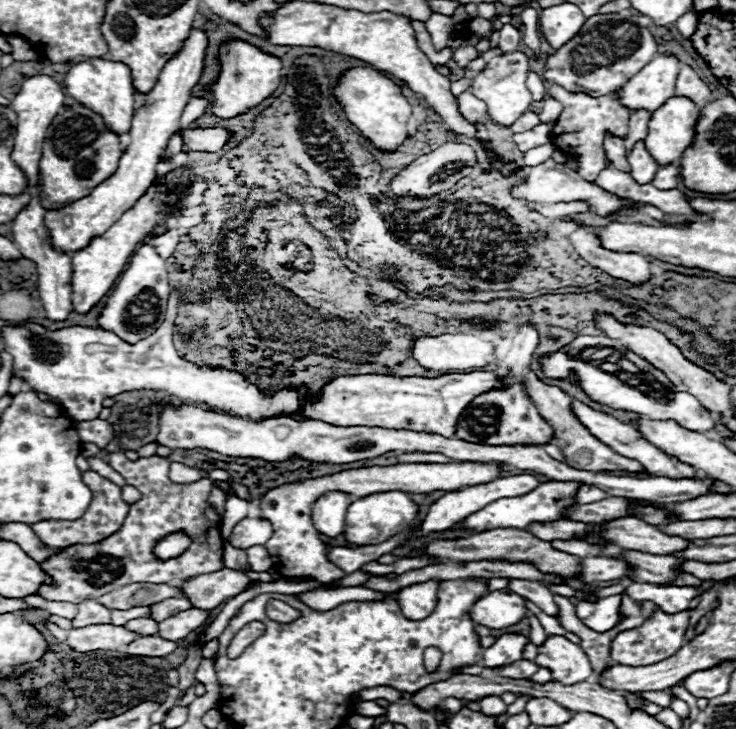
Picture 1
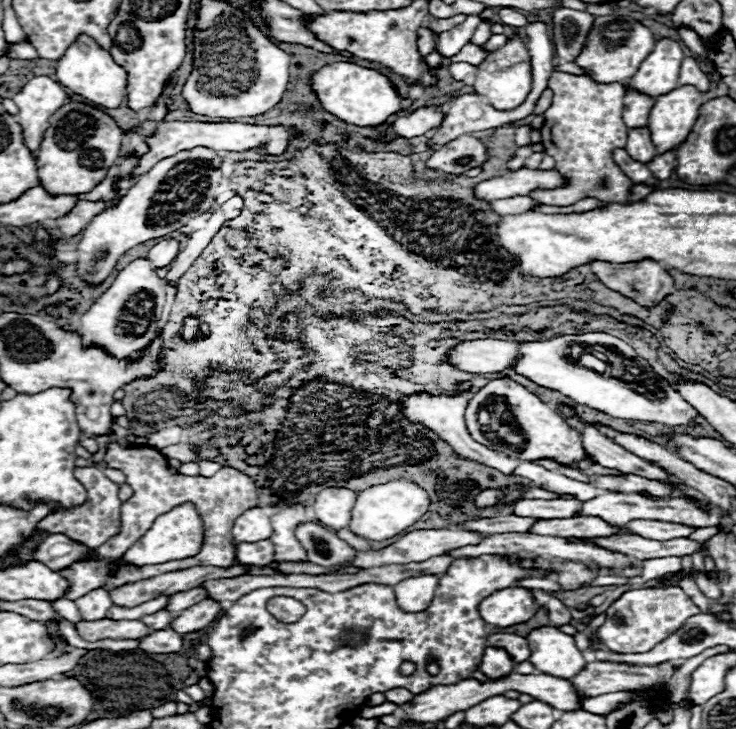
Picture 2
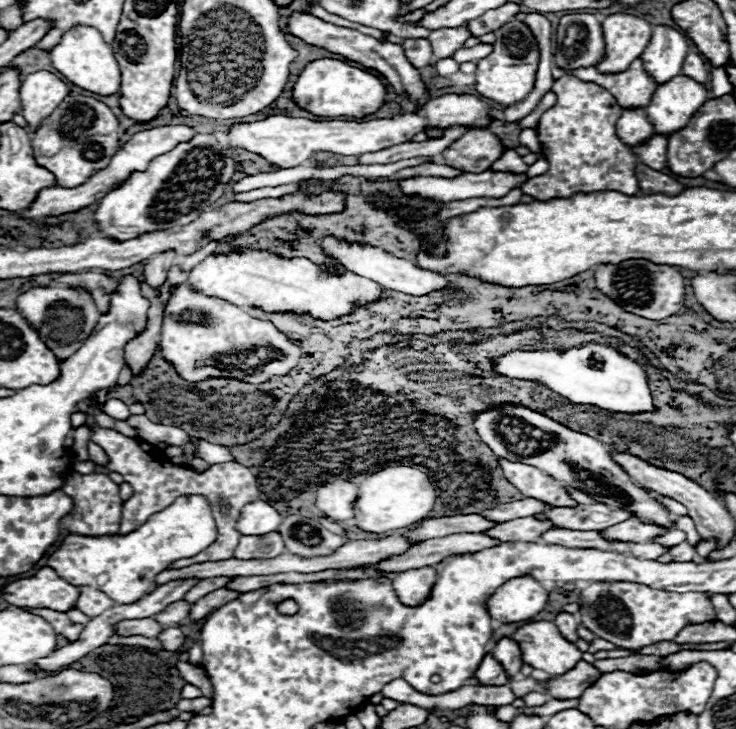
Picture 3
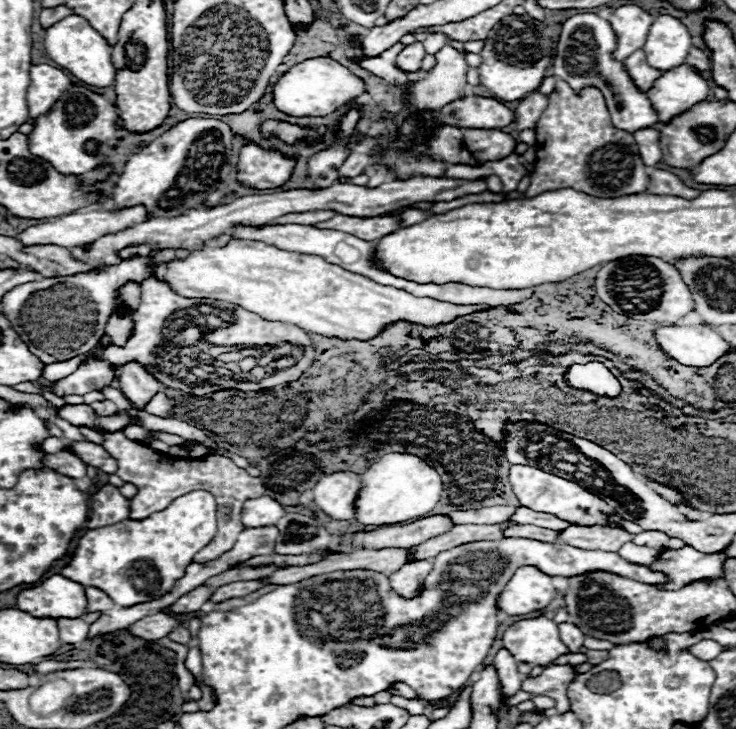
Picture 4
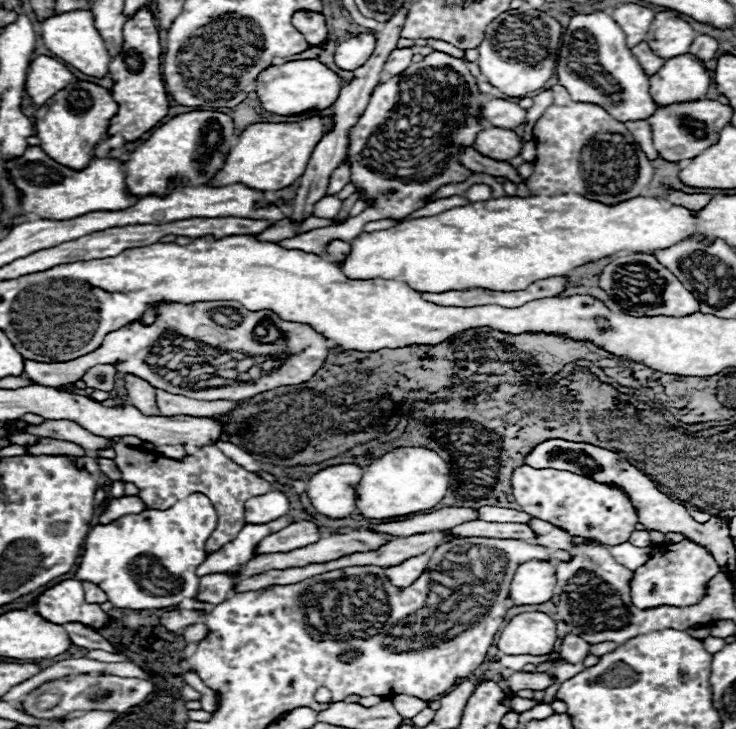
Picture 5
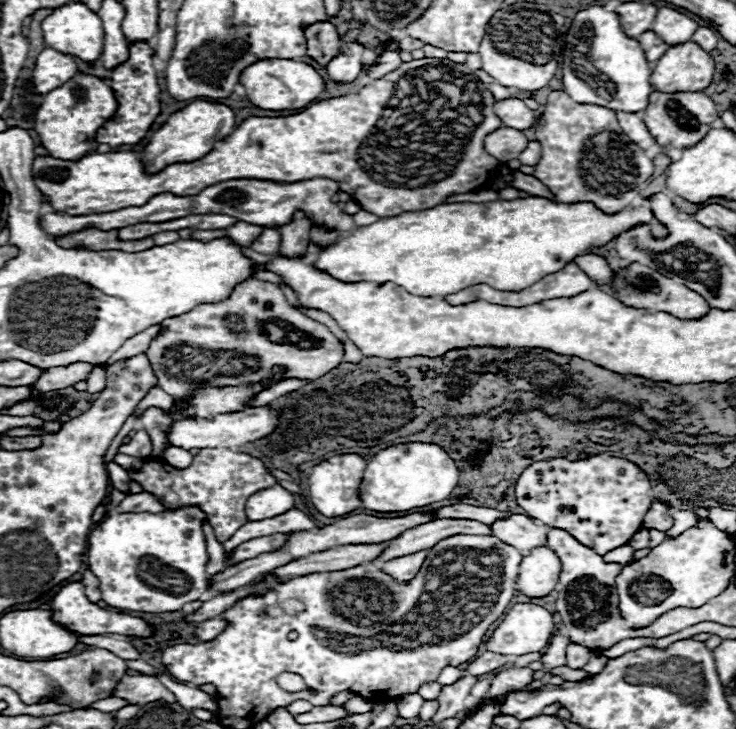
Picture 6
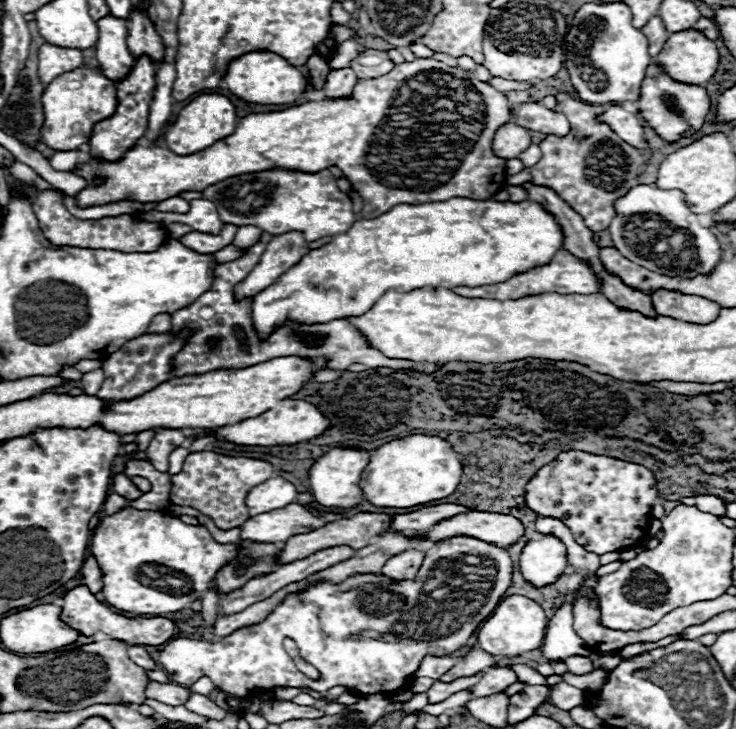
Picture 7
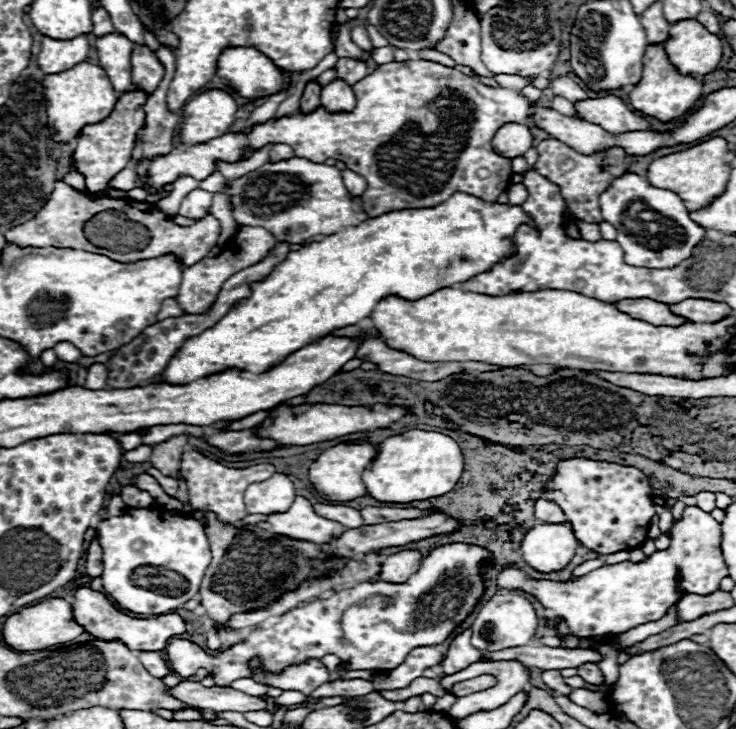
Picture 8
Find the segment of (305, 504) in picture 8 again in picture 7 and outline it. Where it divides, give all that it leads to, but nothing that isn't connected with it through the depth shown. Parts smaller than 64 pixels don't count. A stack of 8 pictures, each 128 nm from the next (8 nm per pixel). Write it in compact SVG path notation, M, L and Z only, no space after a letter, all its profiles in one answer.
M288 504L278 512L266 512L262 516L248 518L240 530L240 540L262 542L286 542L294 534L304 534L324 526L322 518L316 518L300 504Z

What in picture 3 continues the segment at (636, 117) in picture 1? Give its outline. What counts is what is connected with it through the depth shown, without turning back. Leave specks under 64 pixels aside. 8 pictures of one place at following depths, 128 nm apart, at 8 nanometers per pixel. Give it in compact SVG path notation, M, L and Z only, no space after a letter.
M640 58L634 60L626 72L620 72L614 76L600 74L594 66L576 68L576 70L562 70L562 68L554 66L552 74L554 74L554 78L560 78L564 74L574 74L580 80L590 80L590 82L602 84L610 94L614 94L614 98L618 100L618 104L622 108L646 108L650 104L650 98L656 88L654 80L650 80L646 70L642 68Z

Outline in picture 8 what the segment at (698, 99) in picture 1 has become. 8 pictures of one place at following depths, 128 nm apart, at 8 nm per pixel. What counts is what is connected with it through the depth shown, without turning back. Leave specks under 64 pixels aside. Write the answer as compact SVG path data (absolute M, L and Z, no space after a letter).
M700 12L698 18L696 18L708 32L714 32L714 34L720 34L720 22L718 18L712 14L712 12Z

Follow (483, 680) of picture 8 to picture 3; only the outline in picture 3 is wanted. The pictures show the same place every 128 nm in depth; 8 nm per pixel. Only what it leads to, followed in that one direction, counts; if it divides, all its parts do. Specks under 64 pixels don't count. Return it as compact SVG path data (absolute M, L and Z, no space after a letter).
M582 660L570 672L566 672L562 676L552 676L550 682L546 684L544 692L550 694L552 698L558 698L558 700L578 698L578 696L582 696L582 692L586 688L590 688L590 684L596 684L596 680L600 676L602 676L602 672L598 668L594 668L592 664Z

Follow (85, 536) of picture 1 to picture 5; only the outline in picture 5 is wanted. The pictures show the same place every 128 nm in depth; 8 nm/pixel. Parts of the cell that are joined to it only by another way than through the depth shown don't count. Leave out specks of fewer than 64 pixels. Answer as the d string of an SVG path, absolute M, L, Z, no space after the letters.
M123 496L115 499L110 498L105 504L104 512L98 518L98 524L108 524L112 520L118 520L120 516L128 516L128 514L136 514L146 510L144 502L138 496Z

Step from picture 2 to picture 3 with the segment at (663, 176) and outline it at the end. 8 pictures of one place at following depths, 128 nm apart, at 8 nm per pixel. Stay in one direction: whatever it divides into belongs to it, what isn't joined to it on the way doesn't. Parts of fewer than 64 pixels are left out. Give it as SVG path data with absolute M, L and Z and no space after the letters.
M652 136L646 144L638 146L638 160L650 168L658 168L660 172L668 166L668 160L666 160L666 144L668 144L668 138L666 136Z

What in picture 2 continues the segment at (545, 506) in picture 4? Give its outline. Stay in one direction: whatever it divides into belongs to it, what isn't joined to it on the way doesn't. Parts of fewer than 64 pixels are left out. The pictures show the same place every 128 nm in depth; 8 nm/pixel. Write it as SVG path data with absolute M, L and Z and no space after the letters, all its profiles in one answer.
M460 382L456 386L458 394L456 396L448 396L448 394L438 394L438 396L432 396L428 392L416 392L412 396L406 396L402 402L396 402L398 406L402 406L402 416L410 420L410 424L420 424L428 430L432 430L436 436L440 436L442 440L446 440L460 456L464 458L470 458L470 460L476 460L480 464L486 464L486 466L492 466L496 470L500 470L502 474L512 474L512 470L518 466L518 460L514 458L508 458L504 454L498 454L498 452L492 452L488 450L486 446L474 442L466 430L466 424L464 424L464 408L470 400L470 388L472 388L472 382Z

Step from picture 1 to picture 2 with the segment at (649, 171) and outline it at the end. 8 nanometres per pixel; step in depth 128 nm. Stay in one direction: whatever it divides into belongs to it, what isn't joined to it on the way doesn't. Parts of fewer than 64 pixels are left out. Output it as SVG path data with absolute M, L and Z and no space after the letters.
M636 128L628 130L628 144L626 152L630 154L632 160L638 160L640 164L648 164L656 156L656 148L650 140L648 128Z

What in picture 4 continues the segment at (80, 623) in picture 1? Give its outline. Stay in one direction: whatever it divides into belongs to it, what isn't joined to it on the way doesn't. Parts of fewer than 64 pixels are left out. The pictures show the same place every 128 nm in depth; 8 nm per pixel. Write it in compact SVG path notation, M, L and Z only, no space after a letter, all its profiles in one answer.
M94 586L86 588L86 600L88 600L86 612L108 612L108 610L112 610L116 606L102 590L98 590Z

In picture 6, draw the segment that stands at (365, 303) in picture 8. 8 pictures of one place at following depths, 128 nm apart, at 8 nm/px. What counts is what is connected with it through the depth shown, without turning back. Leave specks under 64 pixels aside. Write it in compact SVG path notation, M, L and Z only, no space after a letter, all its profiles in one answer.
M530 196L530 198L516 198L516 200L494 200L494 202L482 202L482 204L474 204L474 202L462 202L462 204L440 204L440 206L434 206L430 210L420 210L420 212L404 212L396 218L382 218L370 226L362 226L362 228L356 228L350 236L344 236L338 244L322 250L316 258L316 266L320 270L326 270L330 272L334 278L342 280L342 282L378 282L378 284L384 284L384 282L394 282L398 286L404 286L408 292L416 294L416 296L446 296L446 294L454 294L462 288L468 288L468 286L474 286L474 284L488 284L492 288L498 288L498 290L512 290L512 292L520 292L520 288L528 288L530 284L538 282L542 276L550 274L550 272L558 272L562 270L566 264L570 264L576 256L582 256L586 254L588 250L592 248L600 248L600 246L606 246L610 240L618 238L622 232L634 228L636 224L646 224L650 226L650 234L652 236L668 236L666 232L666 226L660 224L656 218L654 218L654 212L652 208L648 206L630 206L622 212L616 212L614 216L606 216L602 210L598 210L594 204L590 202L576 202L576 204L562 204L562 202L556 202L556 200L548 200L548 198L538 198L538 196Z

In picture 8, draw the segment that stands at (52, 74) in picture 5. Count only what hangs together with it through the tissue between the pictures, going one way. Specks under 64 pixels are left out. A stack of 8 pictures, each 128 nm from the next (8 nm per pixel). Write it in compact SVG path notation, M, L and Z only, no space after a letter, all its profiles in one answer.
M78 36L74 40L50 40L42 38L42 48L38 54L38 66L44 74L58 74L76 64L84 62L88 56L88 40L86 36Z

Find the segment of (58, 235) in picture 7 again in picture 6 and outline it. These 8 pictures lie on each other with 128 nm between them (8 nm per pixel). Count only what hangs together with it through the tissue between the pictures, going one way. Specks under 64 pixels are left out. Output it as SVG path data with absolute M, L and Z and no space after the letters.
M88 228L76 234L68 234L62 238L56 238L56 244L62 244L62 248L74 248L74 246L84 246L88 250L126 250L126 252L140 252L142 250L142 242L144 248L152 244L152 238L146 240L136 240L136 242L120 242L116 238L118 230L110 230L110 232L102 232L96 228Z

